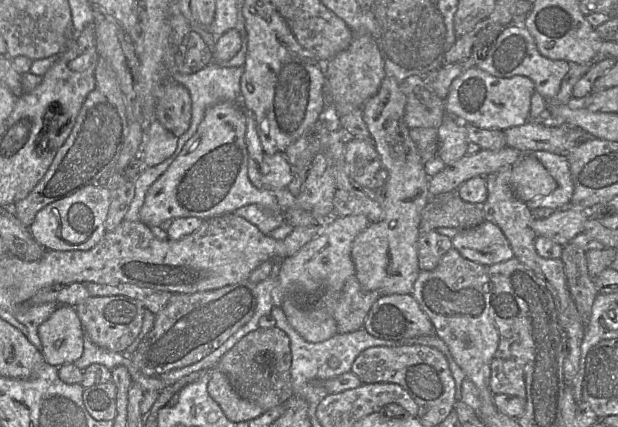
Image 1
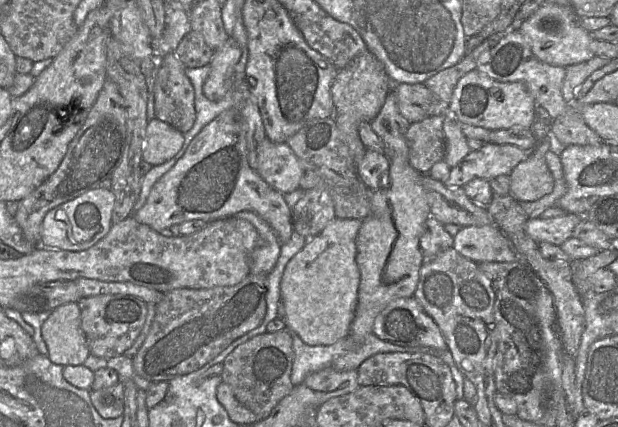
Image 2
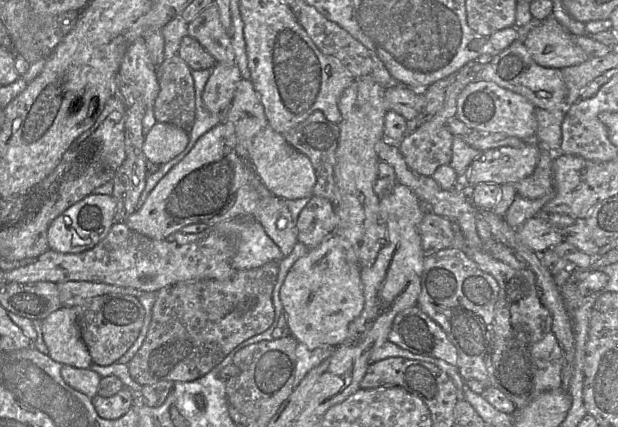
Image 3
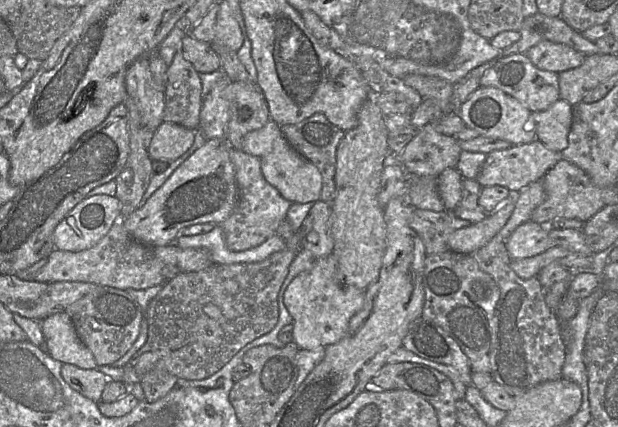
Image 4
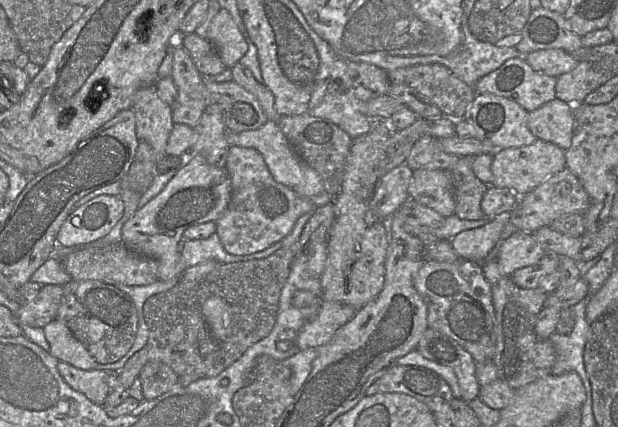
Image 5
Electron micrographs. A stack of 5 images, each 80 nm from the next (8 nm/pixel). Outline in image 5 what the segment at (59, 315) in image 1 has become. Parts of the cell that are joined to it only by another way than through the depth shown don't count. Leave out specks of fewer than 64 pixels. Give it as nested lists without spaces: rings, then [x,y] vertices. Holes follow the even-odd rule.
[[[58,319],[48,323],[43,331],[50,345],[49,353],[59,361],[82,370],[113,370],[109,364],[97,363],[86,347]]]

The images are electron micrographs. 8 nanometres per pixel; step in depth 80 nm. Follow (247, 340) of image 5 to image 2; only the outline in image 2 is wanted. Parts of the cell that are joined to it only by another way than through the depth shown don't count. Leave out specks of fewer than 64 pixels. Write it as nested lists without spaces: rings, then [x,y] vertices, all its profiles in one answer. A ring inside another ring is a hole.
[[[248,274],[241,282],[234,286],[216,286],[206,289],[178,288],[164,293],[162,300],[156,304],[156,313],[150,331],[143,344],[132,358],[135,372],[151,383],[169,381],[176,376],[182,376],[201,369],[209,361],[225,350],[234,340],[257,328],[263,321],[266,311],[267,274]]]

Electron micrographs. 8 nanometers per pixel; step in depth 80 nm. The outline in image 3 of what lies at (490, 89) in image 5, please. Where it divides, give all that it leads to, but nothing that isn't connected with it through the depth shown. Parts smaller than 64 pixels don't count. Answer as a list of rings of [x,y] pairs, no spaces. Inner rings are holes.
[[[520,39],[495,55],[492,60],[484,66],[480,74],[480,79],[494,82],[502,88],[523,96],[537,109],[558,110],[566,108],[565,82],[562,69],[545,68],[538,65],[532,59],[528,49]]]

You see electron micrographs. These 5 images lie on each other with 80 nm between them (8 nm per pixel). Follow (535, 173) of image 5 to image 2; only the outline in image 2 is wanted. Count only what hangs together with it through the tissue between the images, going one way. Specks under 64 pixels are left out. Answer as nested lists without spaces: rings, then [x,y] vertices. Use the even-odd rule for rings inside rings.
[[[485,143],[452,167],[449,178],[443,183],[448,187],[463,187],[473,179],[491,180],[510,175],[520,162],[526,160],[528,154],[529,151],[514,145]]]

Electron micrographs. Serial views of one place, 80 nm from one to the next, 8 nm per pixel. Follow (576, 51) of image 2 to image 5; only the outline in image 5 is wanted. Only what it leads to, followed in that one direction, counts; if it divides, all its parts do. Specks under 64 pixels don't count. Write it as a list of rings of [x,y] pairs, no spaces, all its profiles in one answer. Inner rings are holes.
[[[541,49],[527,54],[525,57],[533,70],[552,77],[559,77],[574,70],[579,59],[562,49]]]

